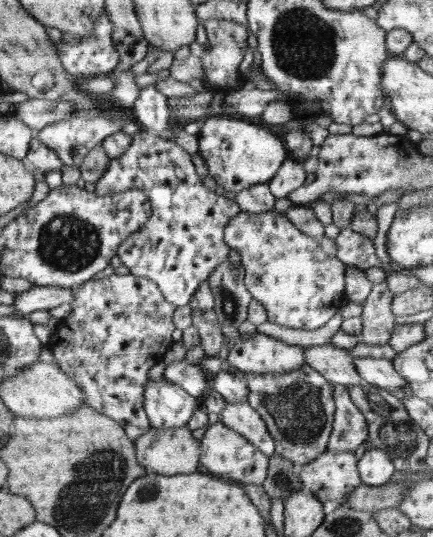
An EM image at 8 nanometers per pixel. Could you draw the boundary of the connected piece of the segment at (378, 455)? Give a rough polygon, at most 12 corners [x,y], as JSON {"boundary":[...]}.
{"boundary":[[368,446],[357,460],[361,484],[382,487],[396,471],[387,452]]}

